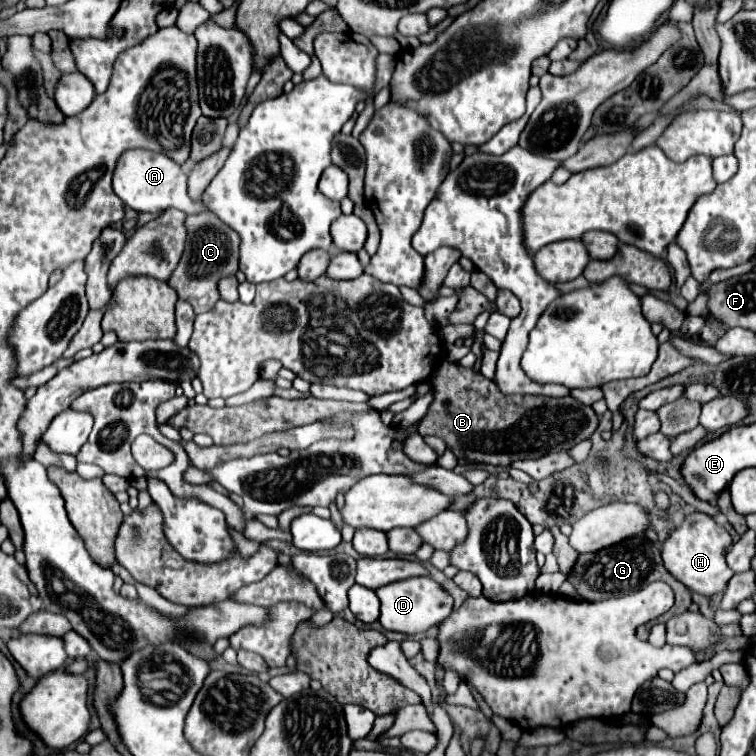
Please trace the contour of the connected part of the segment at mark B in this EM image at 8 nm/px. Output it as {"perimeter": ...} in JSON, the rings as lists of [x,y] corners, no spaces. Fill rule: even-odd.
{"perimeter":[[[443,362],[433,380],[441,380],[441,388],[435,392],[435,400],[419,424],[421,436],[439,436],[455,452],[457,458],[469,458],[489,466],[509,466],[515,460],[541,458],[551,452],[569,450],[581,440],[587,440],[599,426],[599,418],[591,406],[581,404],[573,396],[565,398],[545,398],[545,396],[509,396],[499,392],[493,380],[487,380],[483,374],[475,374],[473,368],[463,368],[453,362]]]}

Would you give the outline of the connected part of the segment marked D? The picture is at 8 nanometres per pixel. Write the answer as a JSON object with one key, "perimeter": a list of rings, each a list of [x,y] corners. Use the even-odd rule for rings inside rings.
{"perimeter":[[[429,576],[409,578],[405,582],[393,582],[377,590],[377,596],[381,600],[381,616],[379,616],[381,626],[385,630],[401,632],[407,636],[427,632],[431,626],[437,626],[439,622],[443,622],[453,610],[453,598]]]}

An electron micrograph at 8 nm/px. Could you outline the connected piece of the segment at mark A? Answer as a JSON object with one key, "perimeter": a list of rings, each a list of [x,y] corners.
{"perimeter":[[[127,150],[117,160],[113,172],[113,190],[125,206],[135,212],[163,212],[167,208],[179,208],[185,214],[197,214],[207,210],[202,201],[189,198],[185,170],[169,156],[151,150]]]}

